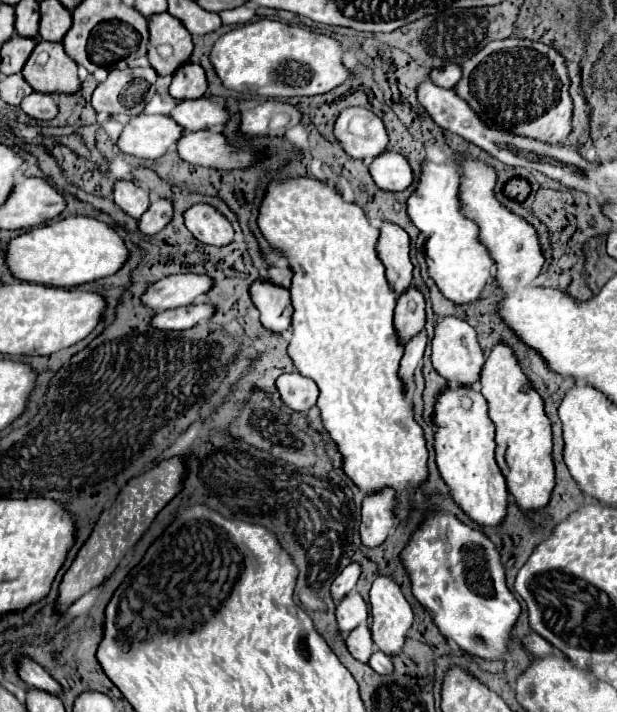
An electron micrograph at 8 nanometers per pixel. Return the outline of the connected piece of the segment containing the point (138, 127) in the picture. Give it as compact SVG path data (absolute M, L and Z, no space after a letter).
M139 114L125 126L117 148L137 158L161 158L177 146L183 134L185 128L171 116Z

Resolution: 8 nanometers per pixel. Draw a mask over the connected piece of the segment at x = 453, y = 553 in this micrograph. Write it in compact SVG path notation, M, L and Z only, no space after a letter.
M433 512L411 536L401 558L411 576L413 596L431 612L445 640L455 642L465 654L483 660L505 660L521 606L505 584L499 552L487 536L461 524L451 514Z

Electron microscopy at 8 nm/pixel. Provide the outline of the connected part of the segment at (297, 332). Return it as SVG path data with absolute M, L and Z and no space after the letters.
M295 178L295 180L285 180L285 182L275 182L269 186L269 192L261 204L261 210L259 210L259 228L263 232L263 236L269 240L271 246L279 248L285 252L285 256L289 258L289 266L293 268L293 282L291 282L291 302L293 302L293 338L289 342L289 356L297 368L299 374L311 378L319 390L321 390L321 396L317 400L317 406L321 410L321 424L323 428L329 432L331 440L335 442L341 458L343 458L343 472L345 476L365 494L375 494L375 492L381 492L383 488L391 488L395 490L395 514L397 514L397 520L403 522L407 520L407 516L401 516L401 510L407 508L407 510L413 510L411 508L411 496L409 492L417 492L423 482L427 482L429 478L429 470L427 470L427 458L429 458L429 450L427 450L427 442L425 442L425 436L423 436L423 428L417 424L415 420L415 412L413 412L413 402L407 398L407 390L405 390L405 384L399 376L399 362L403 358L403 342L399 340L397 336L397 330L395 330L395 324L393 324L393 310L395 310L395 302L397 302L397 294L393 290L393 286L389 284L387 276L385 276L385 266L381 264L381 260L377 258L377 252L375 252L375 242L379 238L379 230L375 226L369 224L365 212L351 204L351 202L343 202L343 198L339 196L337 190L329 188L327 184L323 182L317 182L317 180L311 180L311 178Z

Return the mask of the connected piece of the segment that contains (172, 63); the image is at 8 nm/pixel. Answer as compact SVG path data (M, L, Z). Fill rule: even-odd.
M167 12L151 16L147 58L159 76L173 74L173 70L177 70L191 58L191 52L191 34L185 34L185 28L181 26L181 22L177 22L177 18L169 18ZM159 44L169 44L173 48L173 54L169 58L161 58L157 52Z

